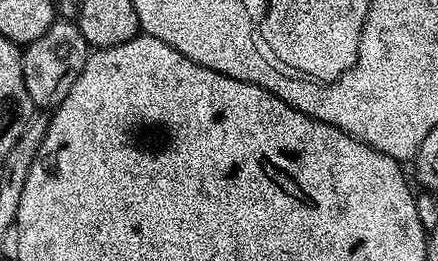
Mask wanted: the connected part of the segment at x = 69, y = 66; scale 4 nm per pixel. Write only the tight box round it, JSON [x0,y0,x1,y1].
[22,19,90,111]

